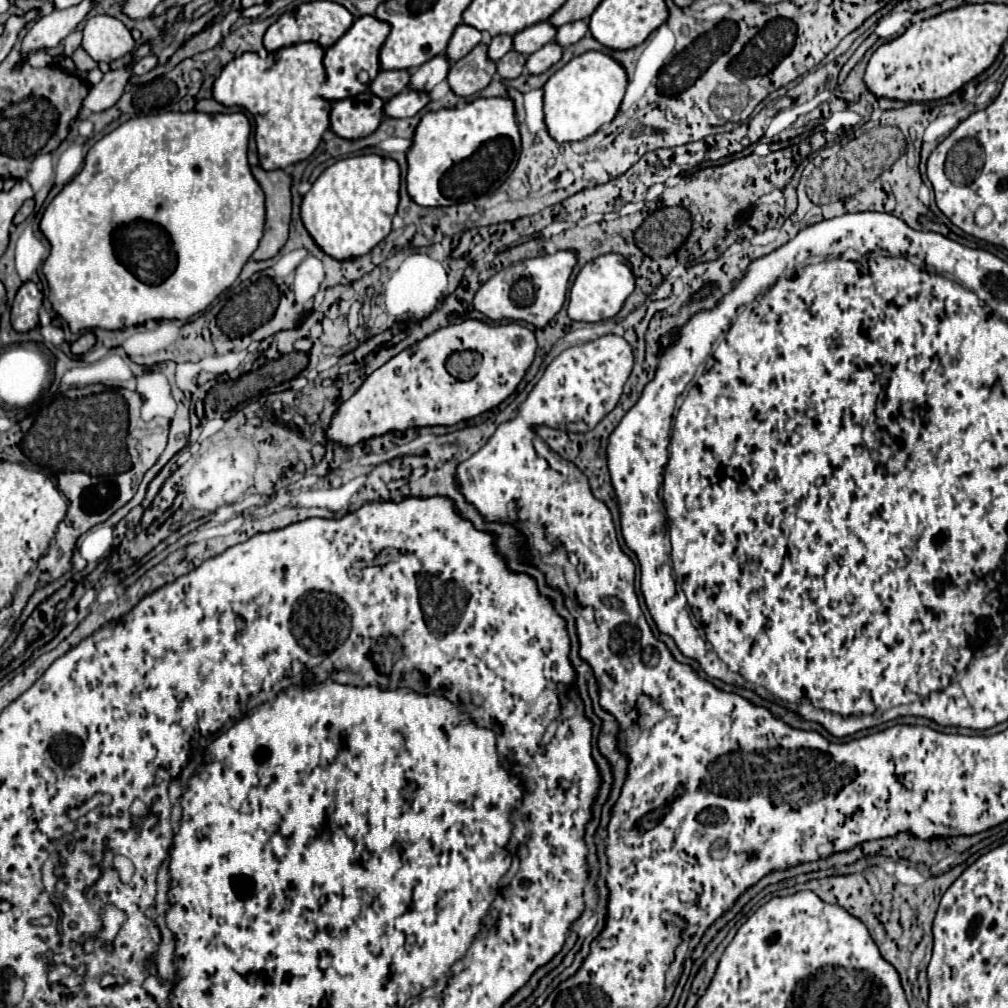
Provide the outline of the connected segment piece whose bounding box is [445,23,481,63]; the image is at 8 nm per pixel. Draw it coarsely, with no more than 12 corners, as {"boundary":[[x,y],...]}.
{"boundary":[[459,25],[449,39],[445,57],[449,63],[465,57],[481,43],[481,33]]}

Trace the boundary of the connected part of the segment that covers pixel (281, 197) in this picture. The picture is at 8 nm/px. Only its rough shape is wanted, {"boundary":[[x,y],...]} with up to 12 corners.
{"boundary":[[253,167],[265,193],[265,233],[251,255],[279,253],[291,223],[291,177]]}

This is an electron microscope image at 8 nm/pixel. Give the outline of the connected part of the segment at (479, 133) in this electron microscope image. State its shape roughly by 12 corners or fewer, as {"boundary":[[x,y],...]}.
{"boundary":[[513,101],[421,117],[407,193],[449,207],[493,193],[521,151]]}

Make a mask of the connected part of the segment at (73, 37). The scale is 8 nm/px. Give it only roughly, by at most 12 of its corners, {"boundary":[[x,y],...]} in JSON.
{"boundary":[[81,31],[69,33],[63,39],[65,55],[73,51],[81,45]]}

